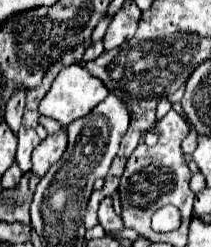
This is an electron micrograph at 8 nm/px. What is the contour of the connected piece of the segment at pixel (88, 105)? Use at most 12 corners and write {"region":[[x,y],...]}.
{"region":[[72,64],[58,72],[40,114],[68,126],[108,94]]}

